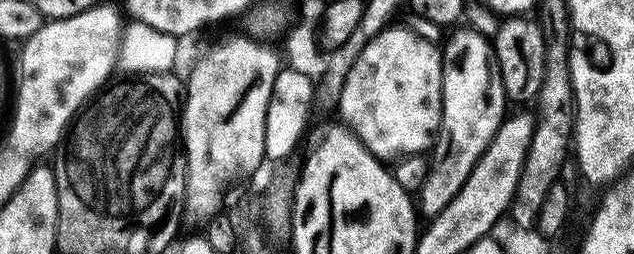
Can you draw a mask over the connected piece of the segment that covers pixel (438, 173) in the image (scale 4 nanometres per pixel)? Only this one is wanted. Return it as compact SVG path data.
M475 28L460 29L455 29L450 42L442 46L443 136L437 137L430 151L428 176L418 191L418 210L421 215L435 216L458 196L506 117L502 76L496 63L493 43Z

